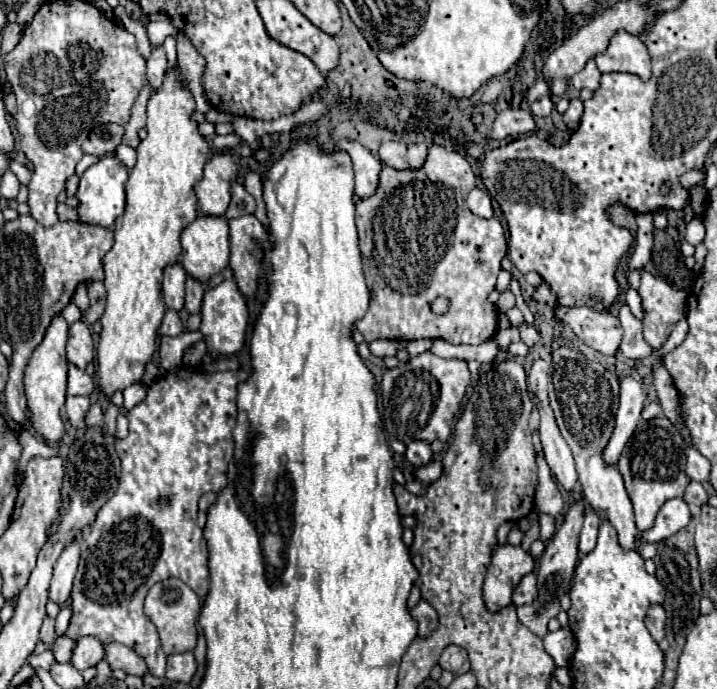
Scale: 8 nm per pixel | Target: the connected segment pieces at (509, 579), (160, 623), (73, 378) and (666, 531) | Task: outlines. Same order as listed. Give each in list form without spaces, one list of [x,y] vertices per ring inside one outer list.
[[[498,546],[484,580],[484,604],[490,612],[512,604],[512,590],[520,584],[524,574],[534,570],[534,558],[522,546]]]
[[[168,578],[162,582],[156,582],[144,602],[144,612],[150,618],[150,622],[156,626],[162,648],[166,654],[178,654],[178,652],[188,652],[194,650],[196,646],[196,618],[200,612],[200,598],[192,588],[188,588],[182,580],[178,578]]]
[[[68,364],[68,394],[88,396],[94,390],[94,380],[80,368]]]
[[[672,498],[658,512],[658,518],[656,518],[654,528],[648,530],[648,532],[642,532],[642,540],[644,542],[660,542],[660,540],[666,540],[668,536],[672,536],[678,530],[686,528],[688,522],[690,522],[688,504],[684,502],[684,498]]]

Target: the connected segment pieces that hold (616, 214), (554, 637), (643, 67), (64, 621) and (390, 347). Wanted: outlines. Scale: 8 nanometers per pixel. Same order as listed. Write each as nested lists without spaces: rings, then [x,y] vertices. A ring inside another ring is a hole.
[[[614,204],[612,208],[610,208],[610,216],[612,216],[614,224],[624,226],[624,228],[628,228],[632,234],[636,234],[638,224],[636,224],[636,220],[634,220],[634,214],[632,214],[628,208],[620,206],[620,204]],[[612,208],[614,208],[614,210],[612,210]]]
[[[560,628],[556,632],[548,632],[544,636],[544,648],[554,658],[556,666],[568,666],[574,654],[574,638],[572,632]]]
[[[618,30],[606,48],[606,52],[598,54],[596,66],[600,72],[632,72],[642,80],[650,78],[650,54],[640,40],[640,36],[628,34],[626,30]]]
[[[66,604],[66,606],[60,610],[60,614],[56,616],[56,638],[66,632],[68,622],[70,622],[70,616],[72,616],[72,606]]]
[[[374,340],[368,344],[370,352],[376,356],[396,356],[396,352],[400,350],[400,344],[396,340]]]

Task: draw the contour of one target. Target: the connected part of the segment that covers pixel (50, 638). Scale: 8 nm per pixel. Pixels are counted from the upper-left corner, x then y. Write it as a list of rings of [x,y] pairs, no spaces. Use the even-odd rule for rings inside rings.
[[[44,618],[42,630],[40,630],[40,640],[52,644],[54,642],[54,620],[52,618]]]

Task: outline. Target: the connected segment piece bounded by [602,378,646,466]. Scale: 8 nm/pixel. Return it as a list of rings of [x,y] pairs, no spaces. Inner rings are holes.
[[[622,378],[622,382],[620,382],[620,408],[616,412],[614,432],[608,440],[608,446],[604,448],[604,454],[602,454],[602,458],[608,466],[614,466],[618,462],[622,448],[626,446],[634,428],[638,426],[644,400],[646,400],[646,392],[644,392],[642,384],[634,378]]]

